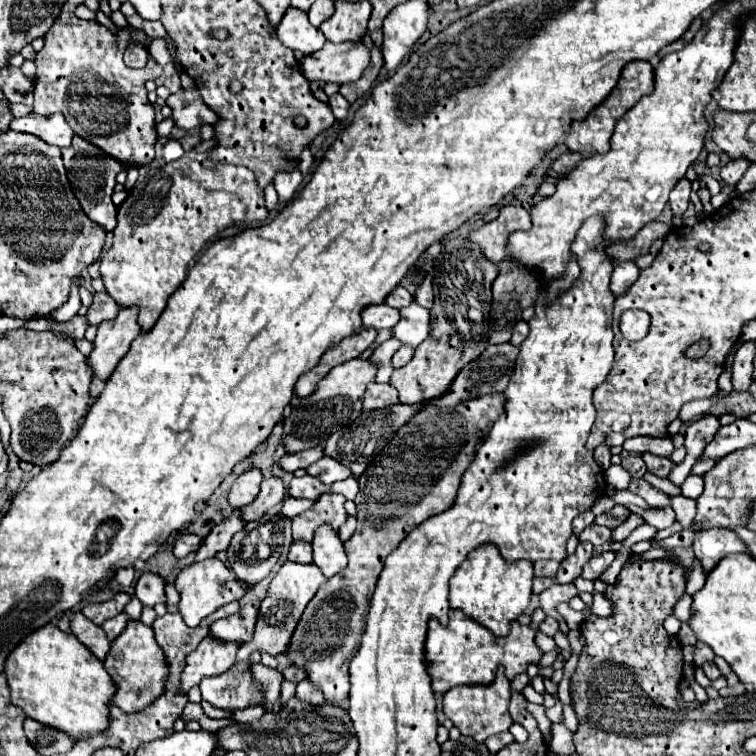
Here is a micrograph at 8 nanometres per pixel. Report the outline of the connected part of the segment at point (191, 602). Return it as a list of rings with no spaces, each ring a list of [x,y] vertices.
[[[216,557],[188,565],[180,571],[174,583],[180,591],[180,615],[188,627],[198,627],[204,617],[208,617],[210,613],[214,613],[230,601],[240,601],[250,589],[250,585],[242,585],[242,581],[238,581],[238,577],[234,577],[234,573],[230,573],[230,569]]]

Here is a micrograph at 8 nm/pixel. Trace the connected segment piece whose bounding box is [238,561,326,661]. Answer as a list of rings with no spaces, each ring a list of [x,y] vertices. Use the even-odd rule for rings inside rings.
[[[286,561],[282,565],[282,569],[278,571],[278,575],[274,577],[274,581],[270,583],[268,595],[264,597],[264,601],[260,605],[260,615],[258,615],[258,623],[256,623],[252,641],[244,643],[238,649],[238,661],[246,659],[252,651],[264,651],[272,657],[286,653],[286,645],[290,645],[290,637],[292,637],[308,601],[316,595],[318,587],[324,581],[326,581],[326,577],[320,573],[320,569],[316,565],[300,565],[300,563]]]

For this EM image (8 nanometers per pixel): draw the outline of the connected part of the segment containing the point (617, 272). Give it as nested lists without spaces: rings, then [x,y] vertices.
[[[632,259],[618,263],[612,273],[612,285],[610,285],[614,295],[626,293],[626,289],[638,279],[638,273],[640,273],[640,269],[636,267],[636,263]]]

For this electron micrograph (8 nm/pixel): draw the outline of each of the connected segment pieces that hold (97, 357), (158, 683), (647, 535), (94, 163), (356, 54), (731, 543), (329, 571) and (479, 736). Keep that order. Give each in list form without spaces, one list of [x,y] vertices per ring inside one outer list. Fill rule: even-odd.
[[[136,307],[120,309],[116,319],[100,323],[98,335],[94,339],[94,351],[88,355],[88,365],[94,377],[106,381],[138,335],[140,325]]]
[[[132,621],[126,631],[112,641],[110,653],[104,659],[104,667],[110,673],[110,677],[118,685],[118,693],[114,695],[114,705],[124,709],[126,713],[138,713],[152,705],[166,689],[166,677],[168,677],[168,667],[166,667],[166,655],[162,653],[160,645],[154,639],[152,627]]]
[[[640,525],[626,541],[622,541],[622,545],[624,547],[630,547],[630,545],[634,545],[634,543],[638,543],[638,541],[652,541],[654,537],[656,537],[656,533],[658,533],[658,529],[656,527],[650,527],[650,525]]]
[[[74,157],[74,159],[70,159],[66,169],[68,169],[70,185],[78,197],[84,213],[90,217],[90,221],[94,221],[96,225],[102,225],[102,229],[106,229],[106,233],[114,231],[116,205],[112,203],[112,193],[114,193],[114,185],[116,185],[116,175],[124,167],[112,157]]]
[[[362,41],[358,43],[326,43],[322,51],[300,61],[302,73],[308,81],[318,83],[352,83],[358,81],[370,63],[370,51]]]
[[[706,529],[696,533],[694,551],[704,573],[710,573],[710,569],[714,569],[714,565],[730,553],[752,555],[732,529]]]
[[[322,525],[322,529],[316,531],[312,547],[314,547],[314,563],[322,569],[326,577],[336,575],[348,565],[344,545],[338,533],[330,529],[330,525]]]
[[[500,667],[496,673],[496,679],[492,685],[472,685],[472,687],[454,687],[448,693],[444,693],[442,711],[444,715],[454,723],[454,727],[460,729],[462,735],[474,737],[478,743],[484,743],[490,735],[498,735],[502,731],[508,731],[512,727],[512,717],[508,713],[510,705],[510,681],[504,675],[504,669]]]

